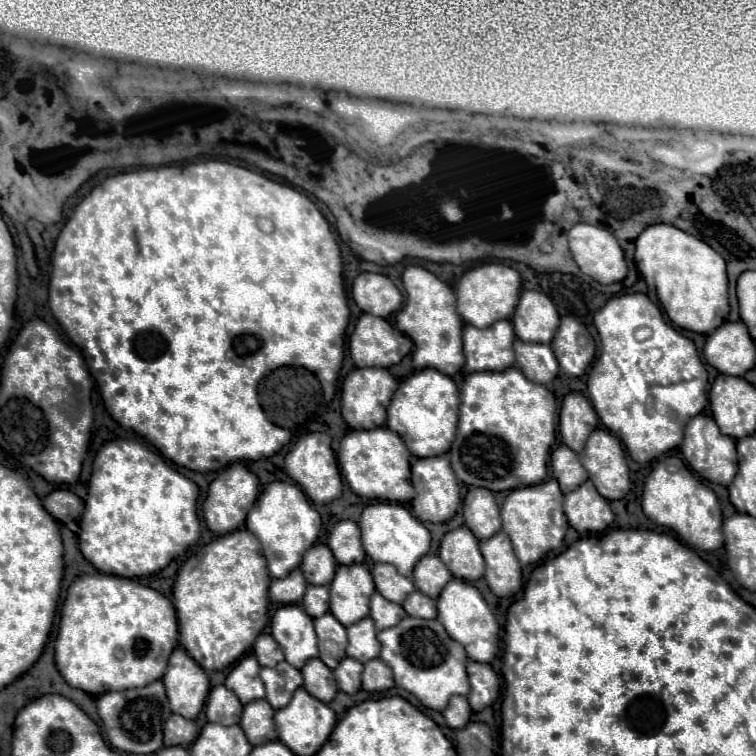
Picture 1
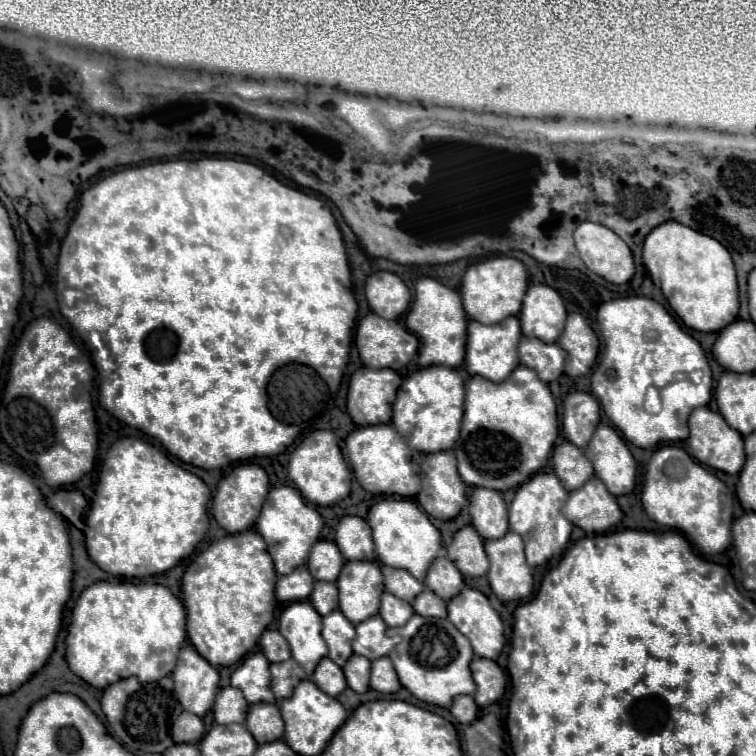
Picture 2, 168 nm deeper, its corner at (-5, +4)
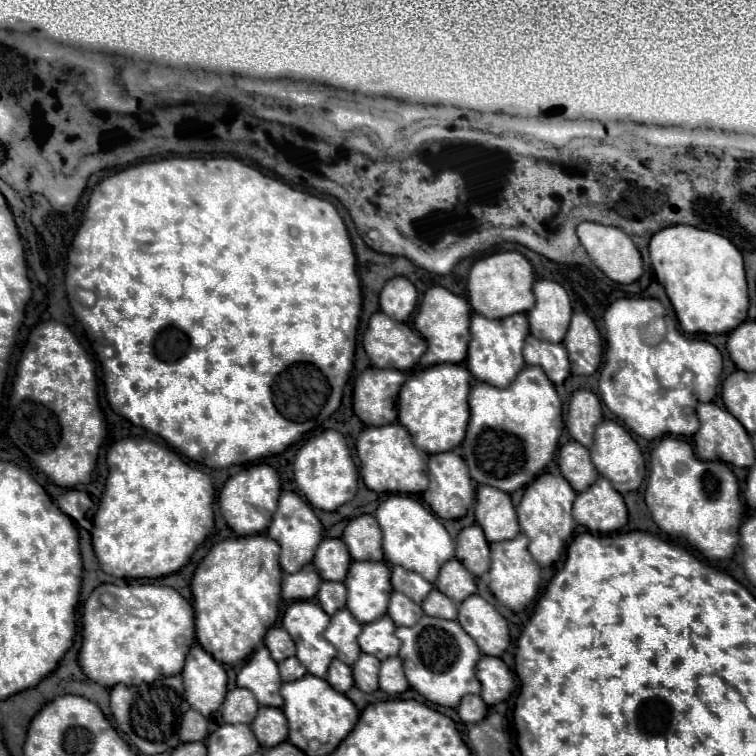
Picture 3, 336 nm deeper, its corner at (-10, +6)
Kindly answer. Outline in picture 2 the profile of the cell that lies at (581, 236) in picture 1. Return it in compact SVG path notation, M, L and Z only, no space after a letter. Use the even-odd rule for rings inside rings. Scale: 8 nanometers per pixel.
M582 222L574 232L574 242L590 272L612 284L624 284L632 278L632 252L610 228L596 222Z

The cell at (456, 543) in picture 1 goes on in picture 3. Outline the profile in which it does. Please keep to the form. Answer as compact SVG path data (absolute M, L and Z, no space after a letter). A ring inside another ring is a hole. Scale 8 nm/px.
M477 524L467 526L459 532L457 560L463 562L463 566L475 576L483 576L489 570L489 544Z

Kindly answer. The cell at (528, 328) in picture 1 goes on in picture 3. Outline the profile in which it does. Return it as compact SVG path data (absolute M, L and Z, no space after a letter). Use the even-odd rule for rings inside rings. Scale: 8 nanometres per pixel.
M537 280L533 292L537 302L527 312L531 334L539 340L561 342L573 312L565 288L553 280Z

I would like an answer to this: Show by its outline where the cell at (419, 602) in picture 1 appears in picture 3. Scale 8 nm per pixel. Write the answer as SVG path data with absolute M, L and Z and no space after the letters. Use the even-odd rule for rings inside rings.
M437 588L431 590L431 594L423 600L421 606L423 606L423 612L427 616L445 618L445 620L457 620L457 602L453 602L451 598L447 598Z

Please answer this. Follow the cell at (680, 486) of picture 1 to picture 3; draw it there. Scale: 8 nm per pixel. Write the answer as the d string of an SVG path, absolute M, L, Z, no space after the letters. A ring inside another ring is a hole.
M665 436L653 450L645 502L655 524L671 536L687 540L709 560L727 560L735 554L741 526L739 480L729 464L703 462L685 440Z

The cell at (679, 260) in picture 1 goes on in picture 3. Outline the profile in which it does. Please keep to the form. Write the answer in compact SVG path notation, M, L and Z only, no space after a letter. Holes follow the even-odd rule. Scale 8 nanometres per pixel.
M669 226L659 230L649 242L649 254L657 281L664 286L679 326L687 334L729 334L747 320L749 292L741 252L721 234L695 226Z

